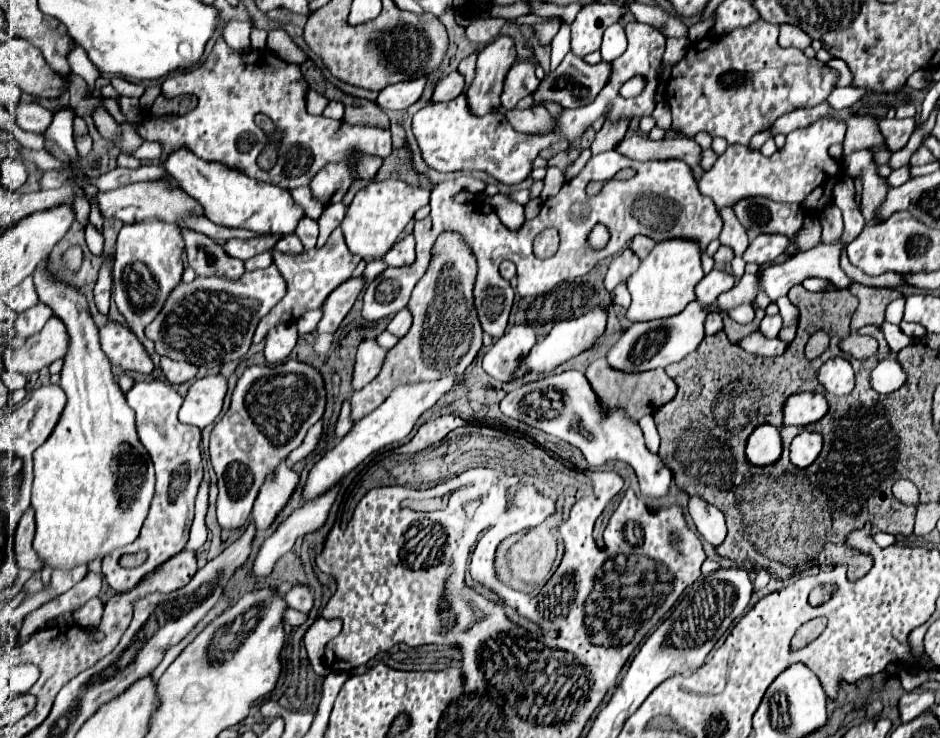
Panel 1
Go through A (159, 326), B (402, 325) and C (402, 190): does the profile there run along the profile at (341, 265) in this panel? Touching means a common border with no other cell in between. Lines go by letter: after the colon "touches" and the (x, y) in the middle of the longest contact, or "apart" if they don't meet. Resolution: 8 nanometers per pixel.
A: touches (277, 303)
B: apart
C: touches (347, 245)

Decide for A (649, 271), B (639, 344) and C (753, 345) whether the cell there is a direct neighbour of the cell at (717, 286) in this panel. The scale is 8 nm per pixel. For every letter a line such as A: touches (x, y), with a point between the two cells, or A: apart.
A: touches (695, 286)
B: touches (702, 304)
C: apart

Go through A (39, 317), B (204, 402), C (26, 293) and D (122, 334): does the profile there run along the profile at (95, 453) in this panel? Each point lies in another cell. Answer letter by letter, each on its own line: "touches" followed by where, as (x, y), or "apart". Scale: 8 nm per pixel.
A: touches (48, 306)
B: apart
C: touches (35, 288)
D: touches (101, 348)

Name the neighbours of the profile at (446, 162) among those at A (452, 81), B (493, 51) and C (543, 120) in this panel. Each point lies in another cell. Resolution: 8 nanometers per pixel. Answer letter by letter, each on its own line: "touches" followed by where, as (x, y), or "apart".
A: touches (448, 100)
B: touches (470, 108)
C: touches (531, 133)

